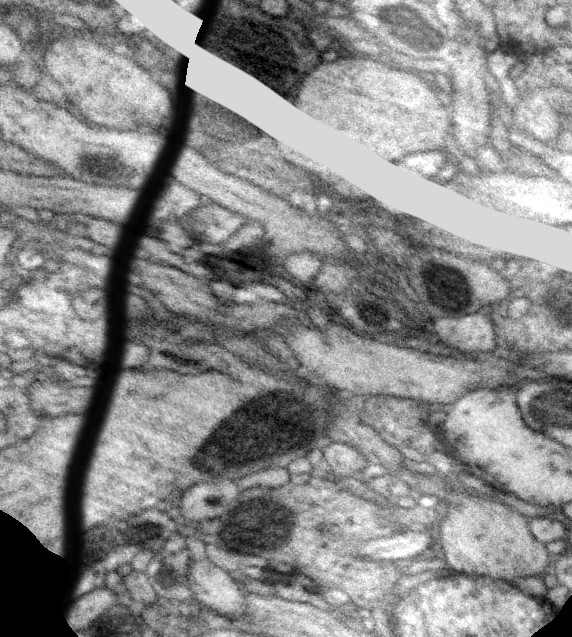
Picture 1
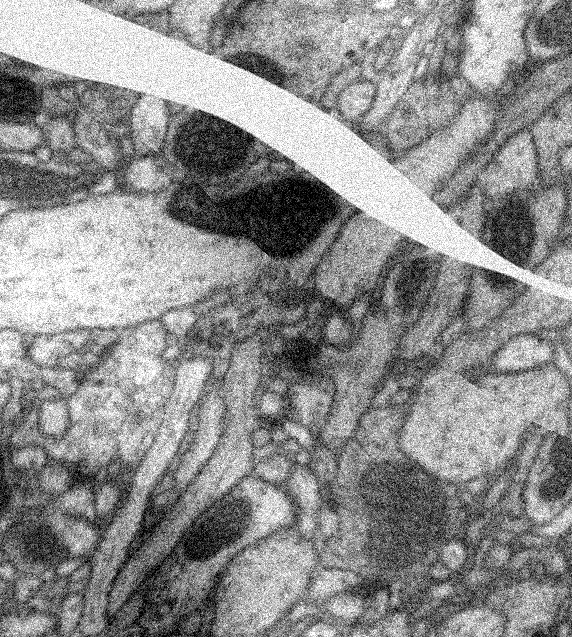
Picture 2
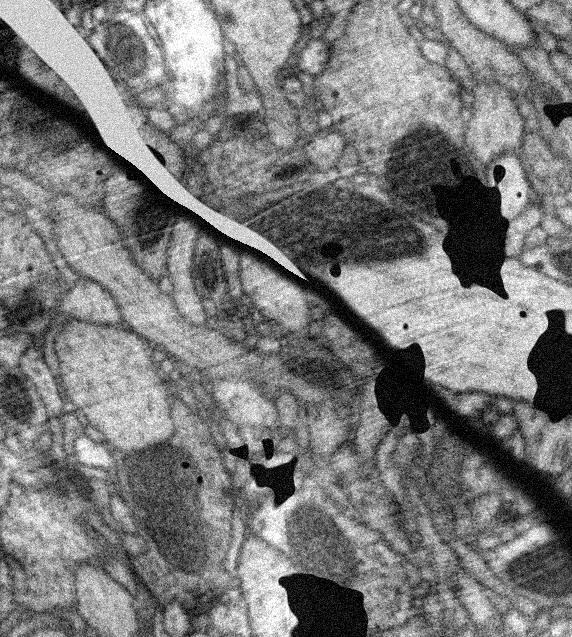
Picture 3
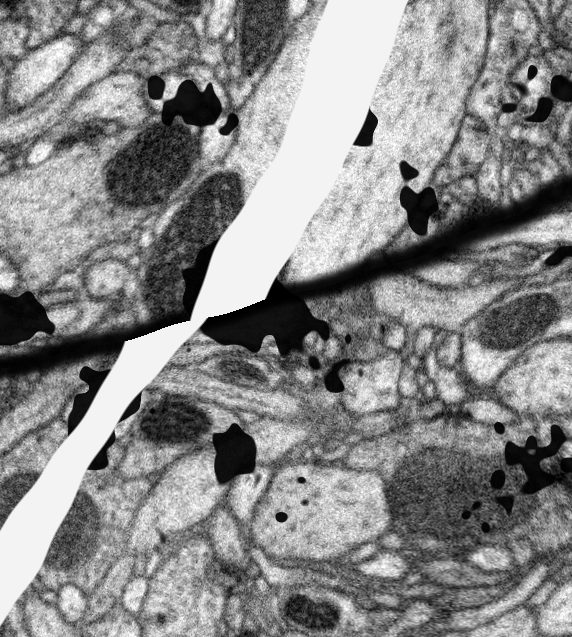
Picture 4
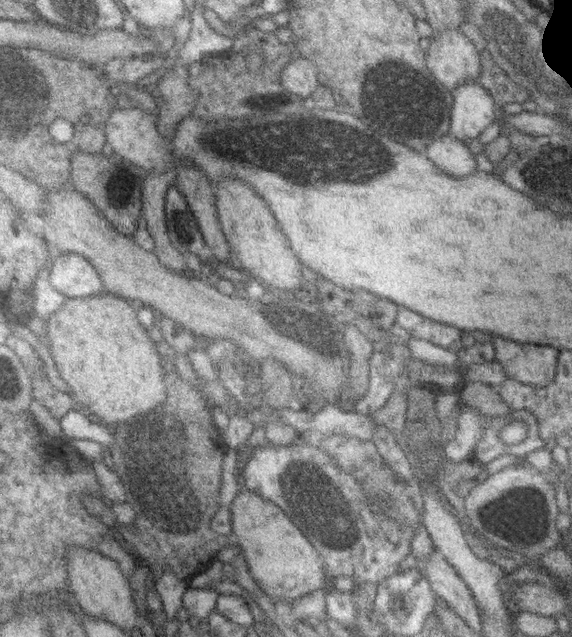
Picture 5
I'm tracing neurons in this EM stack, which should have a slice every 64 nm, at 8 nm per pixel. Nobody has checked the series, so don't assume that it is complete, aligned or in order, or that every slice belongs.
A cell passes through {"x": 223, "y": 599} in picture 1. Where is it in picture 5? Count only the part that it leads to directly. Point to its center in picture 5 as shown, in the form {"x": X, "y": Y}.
{"x": 475, "y": 110}

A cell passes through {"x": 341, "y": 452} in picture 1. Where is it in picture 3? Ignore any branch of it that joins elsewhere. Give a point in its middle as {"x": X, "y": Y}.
{"x": 325, "y": 151}

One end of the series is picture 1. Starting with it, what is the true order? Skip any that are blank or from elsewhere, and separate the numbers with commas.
1, 2, 4, 3, 5

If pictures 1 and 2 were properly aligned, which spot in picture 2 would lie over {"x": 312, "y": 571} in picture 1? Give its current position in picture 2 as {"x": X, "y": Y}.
{"x": 260, "y": 18}

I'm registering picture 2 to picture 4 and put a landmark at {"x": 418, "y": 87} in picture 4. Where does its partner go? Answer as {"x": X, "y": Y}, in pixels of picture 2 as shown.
{"x": 13, "y": 283}

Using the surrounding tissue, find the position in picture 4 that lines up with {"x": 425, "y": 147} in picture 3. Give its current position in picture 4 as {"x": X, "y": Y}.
{"x": 125, "y": 172}

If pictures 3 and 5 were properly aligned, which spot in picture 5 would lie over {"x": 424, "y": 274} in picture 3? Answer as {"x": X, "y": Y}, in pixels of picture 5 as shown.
{"x": 403, "y": 196}

